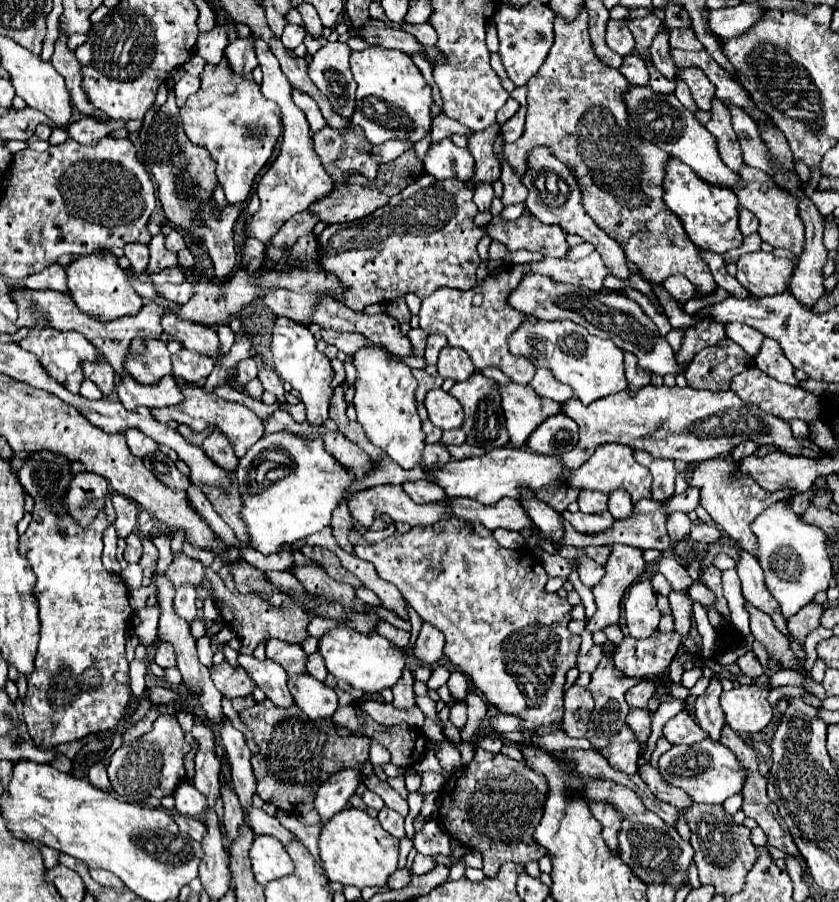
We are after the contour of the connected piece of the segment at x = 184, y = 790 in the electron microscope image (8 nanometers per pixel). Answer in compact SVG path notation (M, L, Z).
M181 782L173 798L175 798L175 808L179 810L179 814L185 814L185 816L205 814L205 808L207 808L205 796L201 796L201 792L197 792L197 788L193 788L191 784Z

